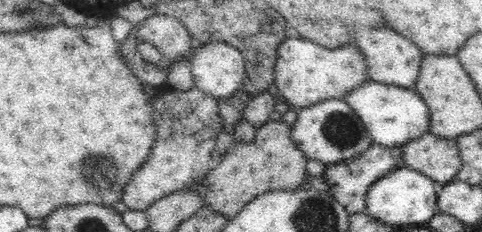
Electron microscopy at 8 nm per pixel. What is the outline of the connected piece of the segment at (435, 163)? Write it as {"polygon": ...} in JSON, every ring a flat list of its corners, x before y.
{"polygon":[[430,132,423,133,418,139,399,145,400,163,398,168,405,167,428,176,440,186,456,178,461,168,461,157,454,139,435,136]]}

